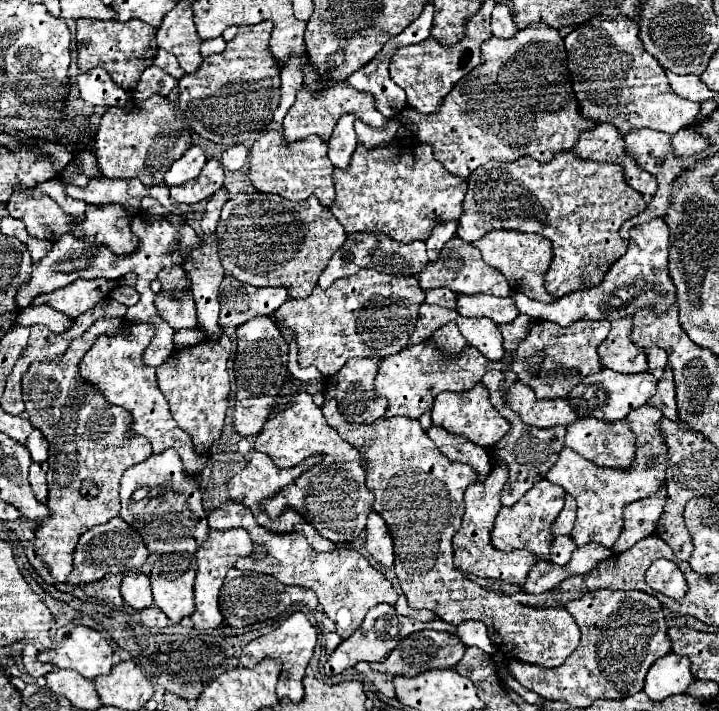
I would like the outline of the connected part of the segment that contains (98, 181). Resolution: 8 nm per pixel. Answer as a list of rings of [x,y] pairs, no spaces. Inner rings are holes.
[[[95,178],[87,188],[77,188],[77,186],[67,186],[67,196],[83,200],[87,204],[121,204],[131,212],[131,208],[139,208],[141,200],[145,196],[157,198],[165,208],[169,208],[175,216],[183,218],[175,204],[169,198],[169,188],[165,184],[161,186],[143,186],[138,178],[125,180],[109,180],[109,178]]]

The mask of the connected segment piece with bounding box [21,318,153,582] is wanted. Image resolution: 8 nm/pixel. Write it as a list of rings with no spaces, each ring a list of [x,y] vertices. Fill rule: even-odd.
[[[119,318],[97,320],[87,332],[83,332],[83,336],[75,338],[69,344],[63,356],[31,364],[21,380],[29,422],[39,428],[49,442],[47,508],[53,512],[53,516],[35,530],[35,546],[57,582],[65,582],[65,578],[73,570],[73,552],[79,536],[85,530],[97,524],[107,524],[111,518],[119,516],[119,480],[123,472],[153,454],[147,438],[125,438],[131,424],[131,416],[127,414],[127,410],[109,404],[95,386],[89,386],[79,376],[77,368],[85,352],[93,346],[95,338],[99,334],[115,334],[121,322],[123,320]],[[89,478],[99,486],[99,494],[93,500],[85,500],[79,494],[83,480]]]

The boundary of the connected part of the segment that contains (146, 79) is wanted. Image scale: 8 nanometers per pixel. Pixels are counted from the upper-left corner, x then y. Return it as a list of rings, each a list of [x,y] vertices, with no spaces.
[[[149,66],[149,70],[145,70],[141,74],[141,80],[137,84],[137,88],[133,90],[133,98],[137,100],[147,100],[151,94],[161,94],[167,96],[173,88],[175,88],[175,78],[169,76],[167,72],[163,72],[157,66]]]

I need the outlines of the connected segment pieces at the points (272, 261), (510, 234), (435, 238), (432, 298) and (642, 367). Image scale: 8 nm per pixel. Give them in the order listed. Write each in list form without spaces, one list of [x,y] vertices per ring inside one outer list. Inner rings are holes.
[[[237,194],[227,200],[221,212],[221,220],[217,226],[217,242],[219,242],[219,258],[227,274],[235,276],[241,282],[253,286],[283,286],[289,292],[289,298],[307,298],[317,286],[319,274],[327,268],[331,256],[339,246],[343,246],[347,234],[343,226],[335,220],[329,208],[319,204],[315,196],[303,202],[283,200],[277,194]]]
[[[491,230],[473,246],[481,250],[483,260],[489,266],[497,268],[507,278],[513,292],[521,292],[521,294],[529,296],[531,300],[539,300],[539,302],[555,300],[553,296],[547,294],[547,290],[543,286],[543,274],[549,268],[552,255],[552,244],[545,236],[523,234],[523,232],[515,232],[515,230]]]
[[[445,222],[443,226],[437,226],[431,234],[431,238],[425,242],[427,244],[427,254],[430,261],[437,261],[441,248],[450,240],[457,231],[457,224],[455,222]]]
[[[435,288],[435,290],[427,290],[427,304],[439,304],[439,306],[449,306],[455,308],[457,304],[457,294],[447,290],[447,288]]]
[[[631,318],[611,322],[611,332],[597,350],[601,368],[623,374],[639,374],[647,370],[647,358],[643,350],[631,342]]]

